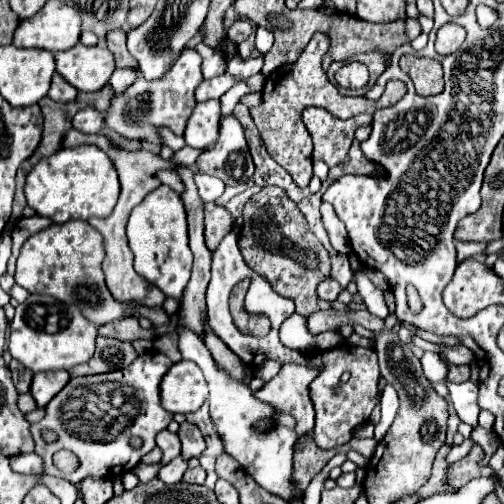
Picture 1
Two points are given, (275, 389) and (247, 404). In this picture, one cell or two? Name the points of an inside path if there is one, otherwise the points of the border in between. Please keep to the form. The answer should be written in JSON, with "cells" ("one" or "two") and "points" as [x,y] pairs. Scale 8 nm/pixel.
{"cells":"two","points":[[253,393],[258,400],[269,404],[275,409],[276,414],[288,415],[295,419],[294,430],[298,438]]}

